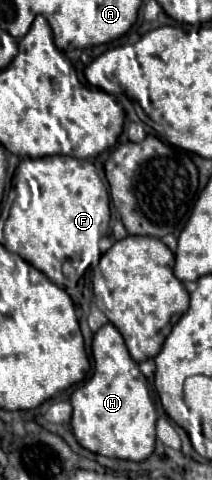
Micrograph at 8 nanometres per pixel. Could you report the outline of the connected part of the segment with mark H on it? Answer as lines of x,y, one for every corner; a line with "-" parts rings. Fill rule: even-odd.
111,323
103,325
95,333
91,350
95,359
95,373
71,395
73,435
81,447
97,455
143,461
155,449
157,421
157,413
147,389
147,379
139,371
139,365
131,359
121,333

